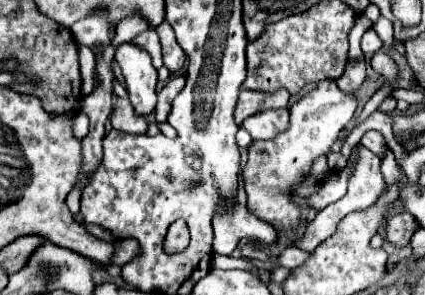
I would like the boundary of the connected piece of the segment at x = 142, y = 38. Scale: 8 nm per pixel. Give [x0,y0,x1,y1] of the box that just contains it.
[135,29,163,69]

